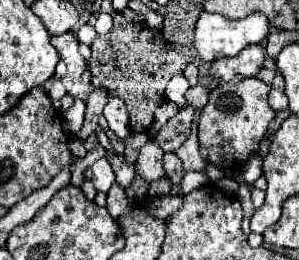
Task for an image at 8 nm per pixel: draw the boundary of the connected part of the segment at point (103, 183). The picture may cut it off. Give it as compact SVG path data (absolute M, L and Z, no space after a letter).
M105 159L105 163L103 161L97 161L95 165L93 165L93 185L95 185L95 189L97 191L109 191L111 189L111 185L115 183L115 173L113 173L113 167L111 167L111 163Z

